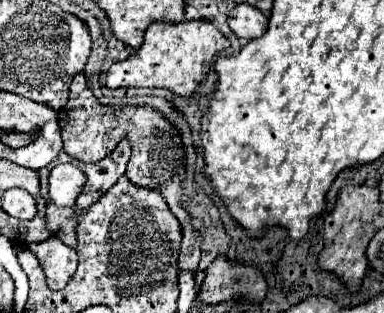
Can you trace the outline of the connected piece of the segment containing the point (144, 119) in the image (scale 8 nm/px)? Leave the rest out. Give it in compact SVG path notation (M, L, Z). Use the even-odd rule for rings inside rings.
M77 73L73 81L75 83L71 85L69 101L57 115L64 151L77 161L97 163L112 152L112 140L129 139L133 155L129 159L125 175L129 177L131 183L155 189L165 197L173 215L181 223L183 239L179 251L179 267L185 267L187 271L197 271L197 263L201 259L201 233L195 231L195 227L191 225L189 211L181 205L181 191L185 181L185 147L181 141L181 133L177 131L175 125L171 125L171 121L159 109L151 105L125 105L125 107L101 105L91 89L85 87L83 81L87 79L83 73Z

